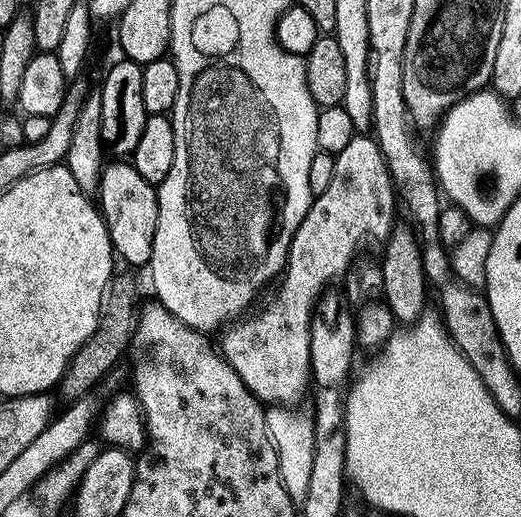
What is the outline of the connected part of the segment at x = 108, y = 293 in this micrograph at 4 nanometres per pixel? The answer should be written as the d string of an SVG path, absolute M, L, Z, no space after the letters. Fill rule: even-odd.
M116 273L110 278L107 287L103 288L100 300L100 319L92 336L76 350L65 369L64 376L58 382L57 392L60 392L64 403L88 395L90 390L123 356L128 346L132 345L133 333L137 329L139 313L139 290L136 282L127 274Z

